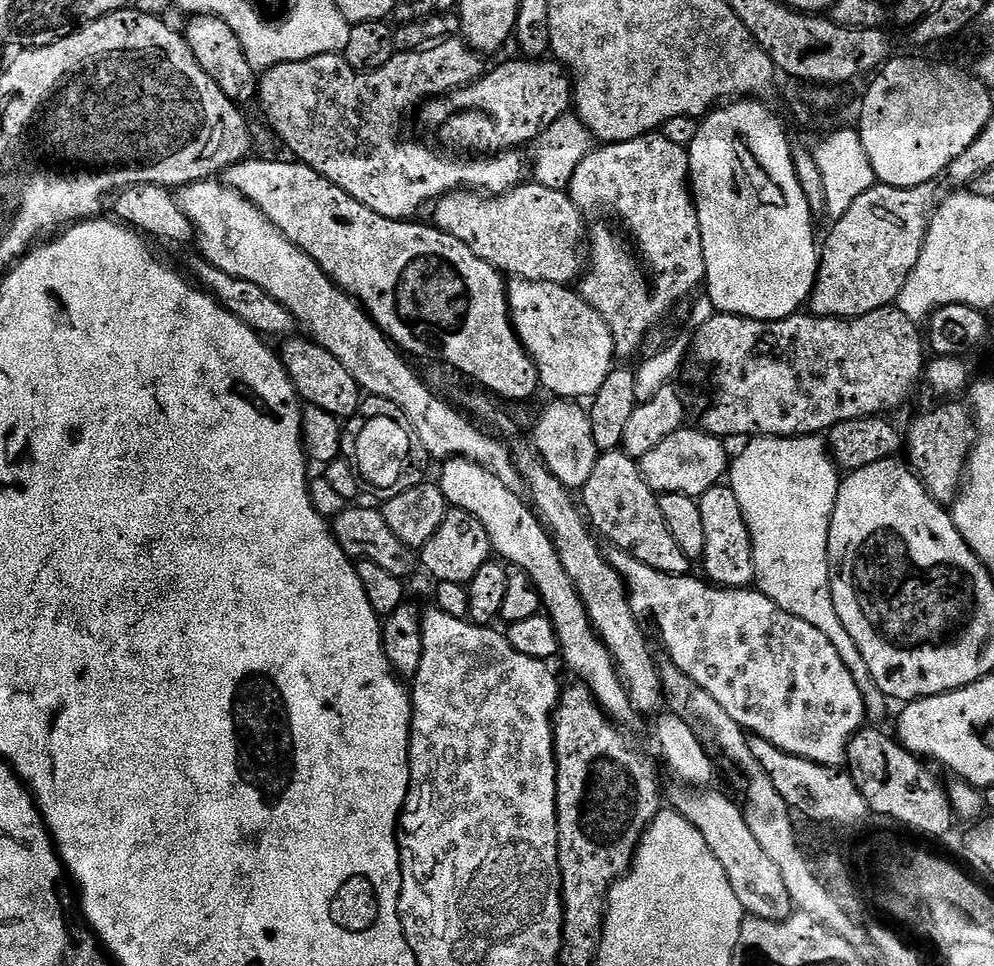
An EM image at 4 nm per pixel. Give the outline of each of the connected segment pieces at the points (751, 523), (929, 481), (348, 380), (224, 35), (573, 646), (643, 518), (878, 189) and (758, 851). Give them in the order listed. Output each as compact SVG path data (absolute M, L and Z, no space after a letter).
M819 435L810 436L754 436L740 452L740 457L733 459L727 473L727 483L734 490L734 498L738 498L738 506L742 506L742 518L750 530L752 539L752 557L754 558L754 584L770 602L782 606L786 614L794 614L794 618L802 618L802 622L810 622L814 630L822 630L830 642L834 642L834 650L838 650L838 658L846 662L850 674L854 674L854 682L858 682L858 690L864 699L864 711L873 725L883 725L888 716L890 701L880 685L874 682L872 668L866 666L864 652L854 646L854 638L850 638L850 630L838 618L838 610L834 610L832 597L832 579L828 569L828 539L830 538L830 522L834 514L834 506L838 498L838 490L842 483L841 473L836 461L828 450L827 443Z
M960 402L941 403L944 404L941 408L930 409L906 428L907 463L928 487L933 498L945 506L951 505L960 495L960 486L964 483L968 467L968 456L974 443L973 413L956 403Z
M300 334L287 337L281 344L284 345L279 345L278 355L284 369L295 382L296 393L304 404L318 406L337 418L355 416L362 403L362 389L350 374L350 370L346 370L346 366L342 366L342 362L338 362L338 358L334 358L330 350Z
M193 16L187 21L189 24L182 28L184 40L194 50L194 58L198 58L198 66L218 82L222 94L226 94L231 100L247 106L255 101L258 96L258 72L254 67L250 56L247 56L246 46L240 40L235 28L228 25L223 16Z
M453 456L452 459L443 461L441 468L444 469L440 472L438 483L449 505L452 508L461 508L474 514L478 518L478 522L482 522L482 526L490 538L493 553L505 565L522 569L532 580L532 584L540 595L543 611L550 618L550 622L554 622L554 630L558 634L558 642L560 643L559 659L564 660L565 666L576 675L573 677L579 678L589 688L596 701L600 703L601 710L617 725L625 726L624 724L634 723L638 719L638 713L632 705L628 687L625 686L624 680L616 668L616 663L612 660L610 650L593 632L586 606L580 601L580 595L570 578L570 574L566 574L566 566L562 566L562 558L558 558L556 542L552 539L544 521L530 507L529 501L521 493L510 490L510 486L498 482L498 478L490 470L486 470L464 456Z
M623 450L615 452L601 452L598 462L594 462L594 470L590 473L590 479L582 489L584 504L582 500L582 512L587 523L594 529L597 537L612 540L608 541L611 547L621 548L630 558L638 558L642 566L650 566L650 570L658 570L662 574L674 574L675 576L687 576L693 571L693 561L682 554L678 541L674 534L666 526L666 518L662 518L662 506L660 496L642 478L642 470L639 463L632 456L626 455Z
M877 183L866 194L862 194L831 225L828 237L823 237L818 252L816 281L810 297L810 312L813 316L835 316L837 318L855 318L865 316L879 308L891 308L902 294L902 286L910 278L918 258L922 258L922 246L926 242L932 213L938 207L935 183L923 184L917 188L899 188L889 184Z
M676 786L669 796L667 793L666 800L672 803L669 805L674 811L686 818L686 822L696 827L702 838L706 838L706 846L714 850L714 858L718 858L722 870L726 870L726 878L730 878L730 887L738 897L738 902L742 902L745 913L763 920L785 920L792 915L794 907L780 871L751 834L750 827L746 826L743 807L714 789Z

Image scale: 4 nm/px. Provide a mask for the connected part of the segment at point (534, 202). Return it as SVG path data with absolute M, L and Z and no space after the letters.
M535 182L519 184L511 192L503 192L500 196L457 190L441 196L431 212L435 227L458 238L458 242L466 242L466 246L470 246L470 250L474 250L474 254L478 254L482 262L490 262L490 266L494 266L496 271L505 277L530 282L545 280L551 284L568 286L573 283L572 279L575 281L581 275L580 240L582 244L586 236L586 225L583 214L578 210L578 206L574 206L567 191L550 190L550 186Z

